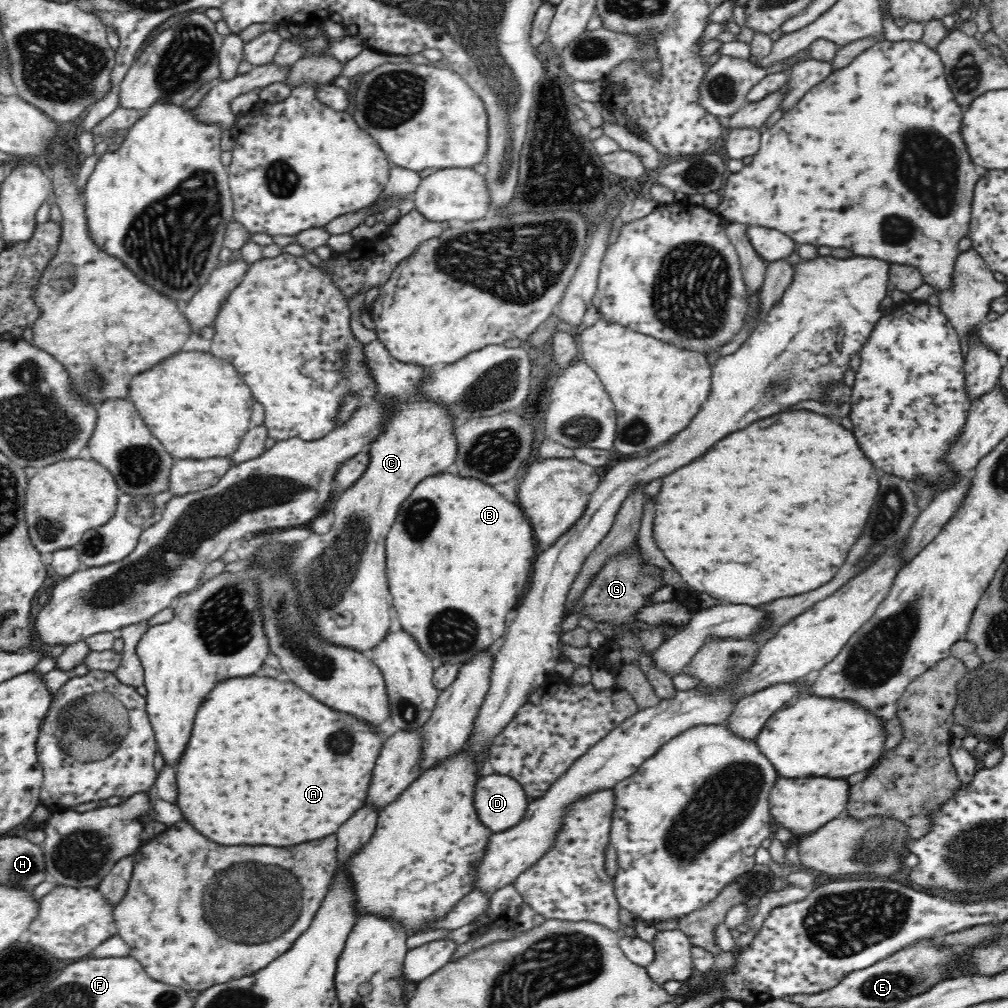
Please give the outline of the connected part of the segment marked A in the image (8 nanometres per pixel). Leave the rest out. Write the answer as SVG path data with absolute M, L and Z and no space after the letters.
M248 676L248 678L236 678L236 680L226 680L220 686L215 686L208 698L199 706L195 714L194 730L192 738L188 742L188 748L176 768L176 778L178 778L178 806L184 812L184 818L206 838L224 844L224 846L294 846L300 842L310 842L310 840L320 840L328 834L334 834L358 808L364 806L364 798L368 796L368 786L372 778L372 768L378 760L382 744L382 733L374 724L364 718L358 718L351 713L336 712L328 708L326 704L314 700L310 694L300 690L292 682L280 682L274 678L260 678L260 676Z

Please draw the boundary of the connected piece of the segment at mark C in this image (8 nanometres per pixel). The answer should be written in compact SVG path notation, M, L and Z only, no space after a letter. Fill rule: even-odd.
M380 339L363 345L366 369L370 379L376 383L375 399L382 401L386 414L382 420L380 434L368 444L368 466L364 474L354 482L345 485L335 497L332 512L335 520L331 529L324 535L312 534L300 542L292 554L290 572L296 576L302 596L302 608L318 628L318 634L332 642L348 648L370 650L382 641L390 629L391 593L387 580L387 552L384 544L388 531L396 520L400 506L420 480L426 476L448 470L456 462L458 441L455 428L458 424L449 408L423 392L423 382L432 374L432 369L414 363L396 361Z

